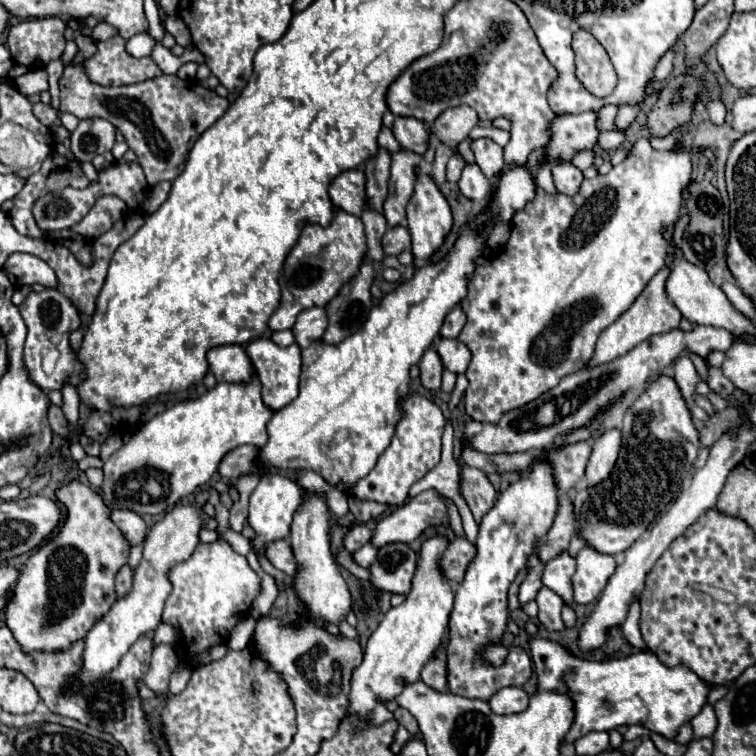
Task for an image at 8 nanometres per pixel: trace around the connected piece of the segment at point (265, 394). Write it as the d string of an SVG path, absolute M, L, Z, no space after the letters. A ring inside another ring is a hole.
M258 338L252 340L246 346L246 354L250 358L250 362L256 368L256 374L262 382L262 398L264 404L272 410L280 410L284 406L288 406L296 396L298 396L298 378L300 378L300 346L292 344L288 348L280 348L276 346L272 340L268 338Z

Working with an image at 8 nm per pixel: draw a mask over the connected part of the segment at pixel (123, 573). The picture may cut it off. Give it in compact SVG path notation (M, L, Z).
M126 564L126 566L120 568L120 572L116 574L116 594L118 594L118 596L124 596L130 588L132 588L132 568Z

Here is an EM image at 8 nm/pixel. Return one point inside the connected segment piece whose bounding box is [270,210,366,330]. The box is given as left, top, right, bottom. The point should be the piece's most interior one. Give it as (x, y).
(323, 259)

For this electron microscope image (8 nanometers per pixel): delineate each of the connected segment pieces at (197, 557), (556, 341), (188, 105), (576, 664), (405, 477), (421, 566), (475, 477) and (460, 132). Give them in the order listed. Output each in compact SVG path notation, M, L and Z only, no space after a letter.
M210 488L210 504L216 508L216 532L220 534L212 544L198 544L194 554L170 570L172 592L166 598L162 620L178 626L184 640L178 642L178 650L184 654L182 660L188 662L194 654L208 650L210 646L224 644L230 630L244 618L248 618L250 604L260 590L260 576L250 568L248 560L232 550L232 546L222 538L228 528L228 508L218 500L218 492Z
M640 138L640 140L636 140L632 144L630 154L628 154L628 158L624 162L614 166L604 176L584 180L578 194L574 194L574 196L554 194L552 196L552 194L546 194L542 188L538 188L536 200L530 202L524 210L514 214L510 240L492 258L492 262L488 266L478 266L476 268L474 276L468 282L468 296L460 302L460 306L464 308L468 320L466 320L466 326L462 328L458 340L464 342L472 352L472 362L470 362L470 366L466 370L466 378L470 380L470 384L468 384L468 390L464 394L466 414L472 420L496 424L496 420L500 420L500 416L504 416L504 412L510 412L512 408L520 408L520 406L540 398L544 392L552 390L564 376L580 372L592 360L596 340L602 334L602 330L606 330L620 314L624 314L632 306L632 302L644 290L648 280L664 266L664 258L666 258L666 250L668 250L668 240L664 236L664 228L670 228L670 226L676 224L676 220L680 216L680 210L682 210L684 192L688 190L690 182L692 182L692 152L690 152L690 148L686 148L682 144L676 144L674 148L668 148L668 150L656 150L656 148L650 146L648 138Z
M70 64L60 78L60 112L70 112L80 120L104 118L114 124L136 152L150 186L178 178L180 168L186 166L194 140L200 138L226 110L228 100L220 98L214 90L204 88L200 82L180 80L178 76L168 74L130 86L104 88L94 84L82 66Z
M534 638L530 654L538 676L538 692L546 690L566 694L574 704L576 716L564 736L564 744L572 744L592 730L612 730L622 724L644 724L648 730L674 738L678 726L702 710L710 692L710 686L692 670L686 666L668 668L652 652L638 652L620 660L594 662L570 654L558 642Z
M412 392L402 402L406 416L396 426L396 434L392 444L380 456L374 470L362 478L358 484L350 488L350 494L358 496L360 500L376 500L380 504L400 506L404 504L408 490L414 482L424 478L438 462L440 462L440 448L442 448L442 432L444 432L444 414L442 410L428 398Z
M444 536L426 538L418 556L418 568L412 580L412 590L408 592L404 604L390 608L380 626L368 638L368 646L364 652L362 664L352 674L352 690L350 690L350 708L348 712L356 712L362 718L372 714L376 724L392 720L392 712L376 698L392 700L402 690L402 682L414 682L420 678L422 666L432 658L440 640L448 630L448 618L454 606L454 590L446 580L440 568L440 556L448 548L450 540Z
M462 466L462 496L472 510L476 524L480 524L480 520L492 510L492 504L496 504L496 492L486 474L468 466Z
M458 106L442 112L434 122L434 134L438 140L450 148L458 148L458 144L468 138L470 130L478 124L478 116L470 106Z

